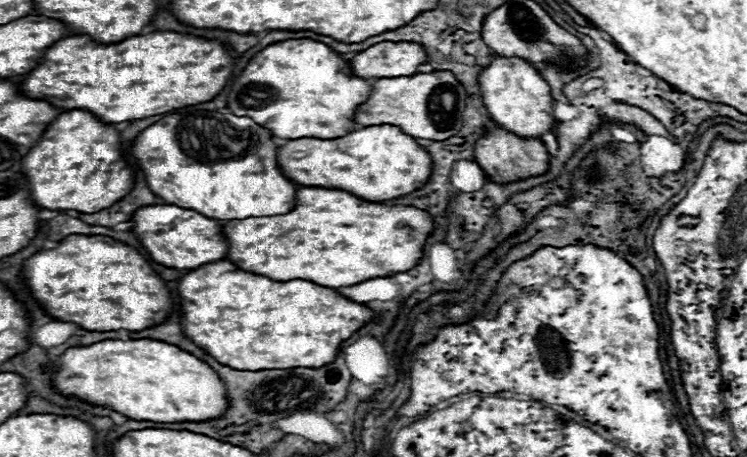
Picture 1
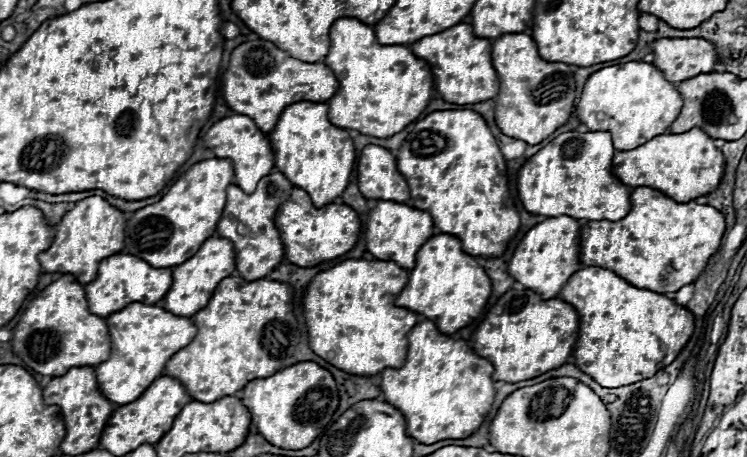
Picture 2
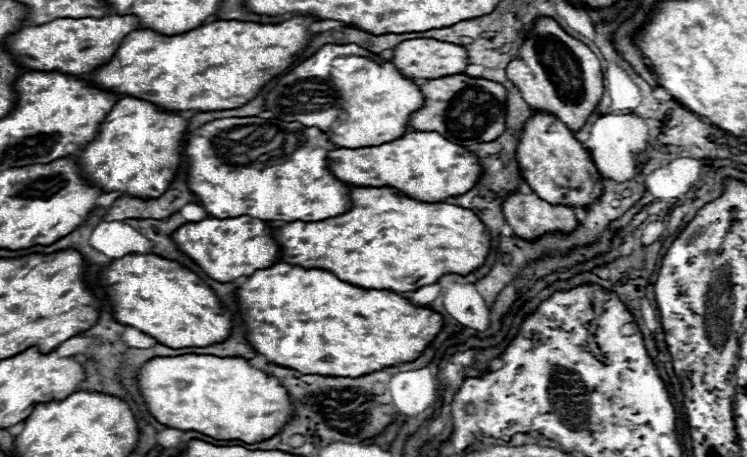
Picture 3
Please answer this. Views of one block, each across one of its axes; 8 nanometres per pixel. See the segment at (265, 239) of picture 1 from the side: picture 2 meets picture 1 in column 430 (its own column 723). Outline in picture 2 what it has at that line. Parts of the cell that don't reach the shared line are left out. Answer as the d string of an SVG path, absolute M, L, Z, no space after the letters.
M640 186L634 188L630 194L632 208L630 212L618 220L618 222L586 222L580 228L580 262L584 266L600 266L606 270L616 272L620 278L624 278L628 284L644 290L652 290L658 294L676 292L686 284L692 284L698 274L706 268L708 258L718 250L722 234L724 234L724 216L708 206L708 204L696 204L686 202L678 204L672 198L664 196L658 190Z

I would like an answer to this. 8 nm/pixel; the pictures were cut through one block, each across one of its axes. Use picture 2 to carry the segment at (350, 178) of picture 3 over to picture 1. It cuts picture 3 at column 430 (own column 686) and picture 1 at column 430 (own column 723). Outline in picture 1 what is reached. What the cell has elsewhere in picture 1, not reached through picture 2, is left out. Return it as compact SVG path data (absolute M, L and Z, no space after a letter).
M366 126L344 138L298 138L282 146L278 164L296 184L352 192L368 202L386 202L422 188L432 174L432 156L398 126Z

